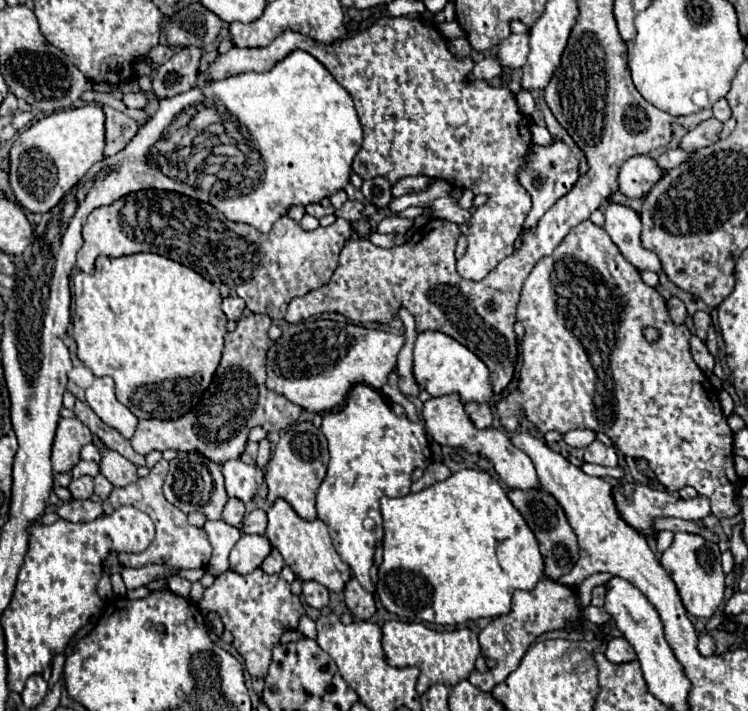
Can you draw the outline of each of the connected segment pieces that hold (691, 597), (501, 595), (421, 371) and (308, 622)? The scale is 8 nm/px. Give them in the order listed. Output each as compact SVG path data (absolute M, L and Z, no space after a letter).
M674 533L674 541L668 551L662 553L660 565L676 583L680 599L690 615L710 617L724 599L724 573L720 565L720 549L714 541L696 533Z
M462 469L446 481L406 497L382 497L384 563L378 569L376 593L382 605L412 621L412 615L434 625L460 625L480 617L510 613L512 595L518 589L532 591L544 575L544 557L524 517L510 503L504 489L486 471Z
M440 331L418 333L414 343L414 379L418 387L428 391L432 397L458 393L464 403L486 403L492 397L492 385L486 365L470 349Z
M306 615L300 618L297 631L310 639L316 639L317 637L316 624Z

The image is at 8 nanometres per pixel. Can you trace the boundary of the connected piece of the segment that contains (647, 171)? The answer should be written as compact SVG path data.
M646 155L630 157L620 167L618 191L622 195L626 195L628 199L640 199L662 177L662 173L664 171L656 165L656 161L652 157L646 157Z

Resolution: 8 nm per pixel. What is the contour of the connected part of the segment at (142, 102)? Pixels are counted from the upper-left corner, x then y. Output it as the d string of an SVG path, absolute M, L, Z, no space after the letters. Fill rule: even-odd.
M138 91L138 93L124 93L122 103L124 103L126 107L130 107L130 109L142 109L142 107L146 107L148 97L146 97L142 91Z

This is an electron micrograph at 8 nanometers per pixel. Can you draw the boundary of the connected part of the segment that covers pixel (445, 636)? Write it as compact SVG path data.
M386 621L382 625L382 647L386 653L386 661L392 667L414 665L420 669L416 691L422 695L432 685L442 683L454 687L456 683L468 679L474 669L476 657L480 655L480 645L476 633L470 629L454 629L454 631L436 631L426 627L424 623L404 623L404 621Z

